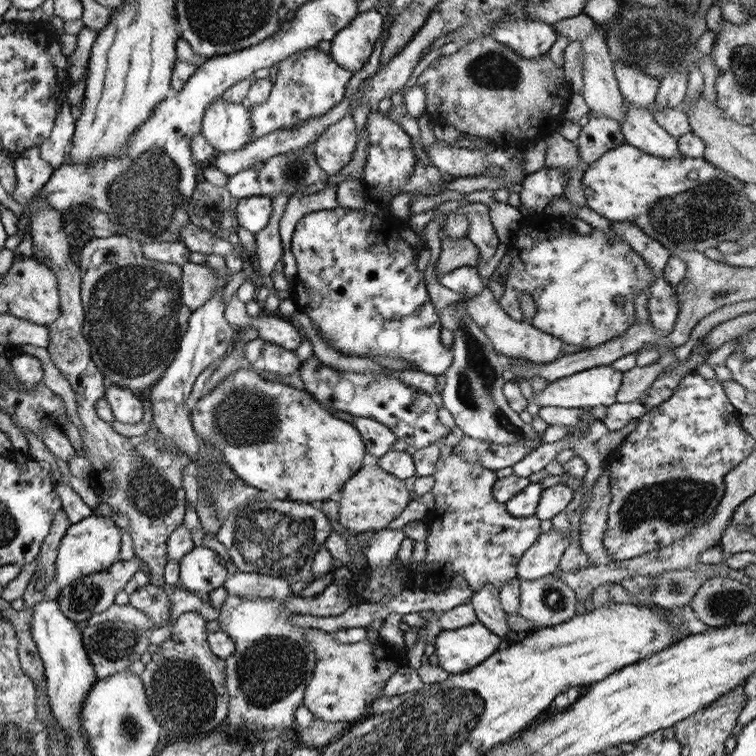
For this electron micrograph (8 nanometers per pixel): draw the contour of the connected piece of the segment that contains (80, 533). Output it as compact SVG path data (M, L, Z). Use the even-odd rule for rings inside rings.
M94 513L76 524L70 524L57 546L53 589L60 590L82 576L110 568L119 556L120 535L119 523L115 522L113 516L107 518Z

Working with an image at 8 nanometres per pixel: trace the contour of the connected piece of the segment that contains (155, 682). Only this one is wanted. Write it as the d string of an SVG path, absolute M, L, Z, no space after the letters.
M199 611L183 612L175 620L169 637L158 645L159 649L150 651L144 659L139 678L145 690L149 712L163 730L163 740L173 737L183 738L183 740L189 740L195 736L203 738L209 732L218 729L226 717L229 696L225 690L225 661L211 652L206 641L206 634L205 620L200 616Z

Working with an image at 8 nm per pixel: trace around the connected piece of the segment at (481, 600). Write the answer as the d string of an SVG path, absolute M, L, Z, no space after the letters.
M481 585L473 592L468 603L472 606L477 622L504 640L509 631L506 626L507 614L500 607L497 587Z

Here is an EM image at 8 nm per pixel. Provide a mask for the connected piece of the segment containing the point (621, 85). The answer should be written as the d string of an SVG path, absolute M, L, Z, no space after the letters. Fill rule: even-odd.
M614 62L612 67L619 93L635 107L646 107L654 102L659 81L629 63Z

